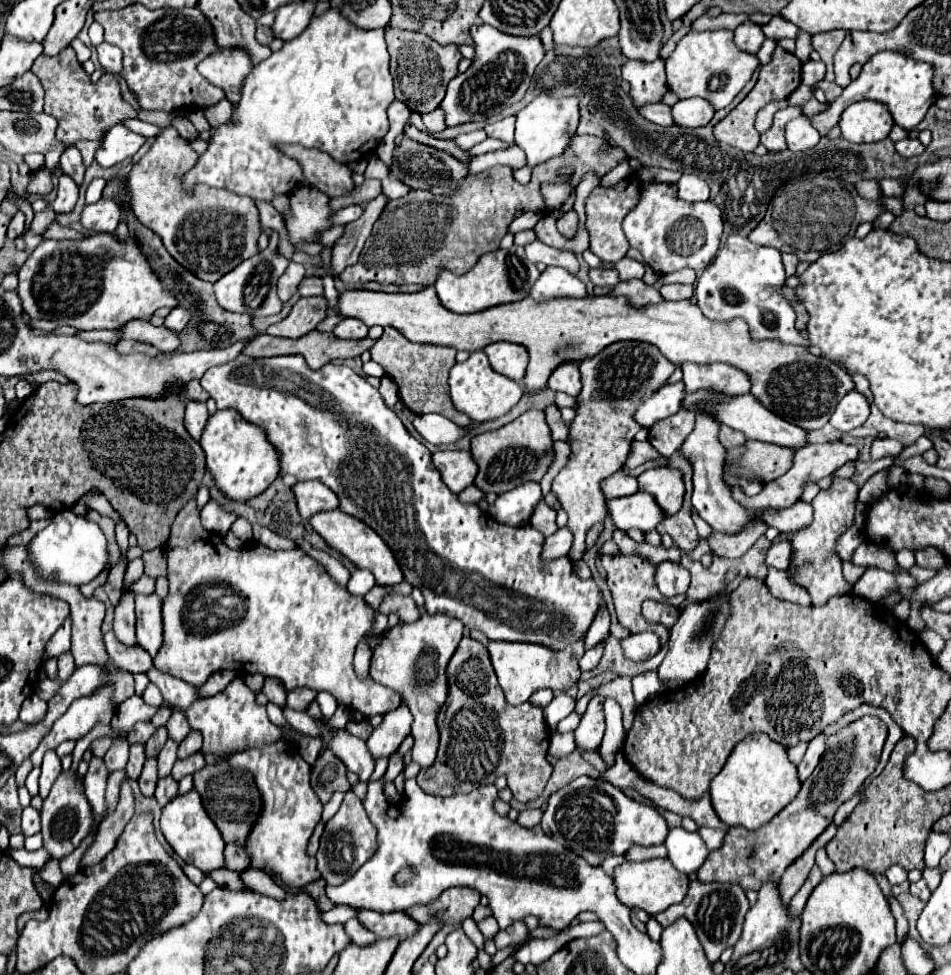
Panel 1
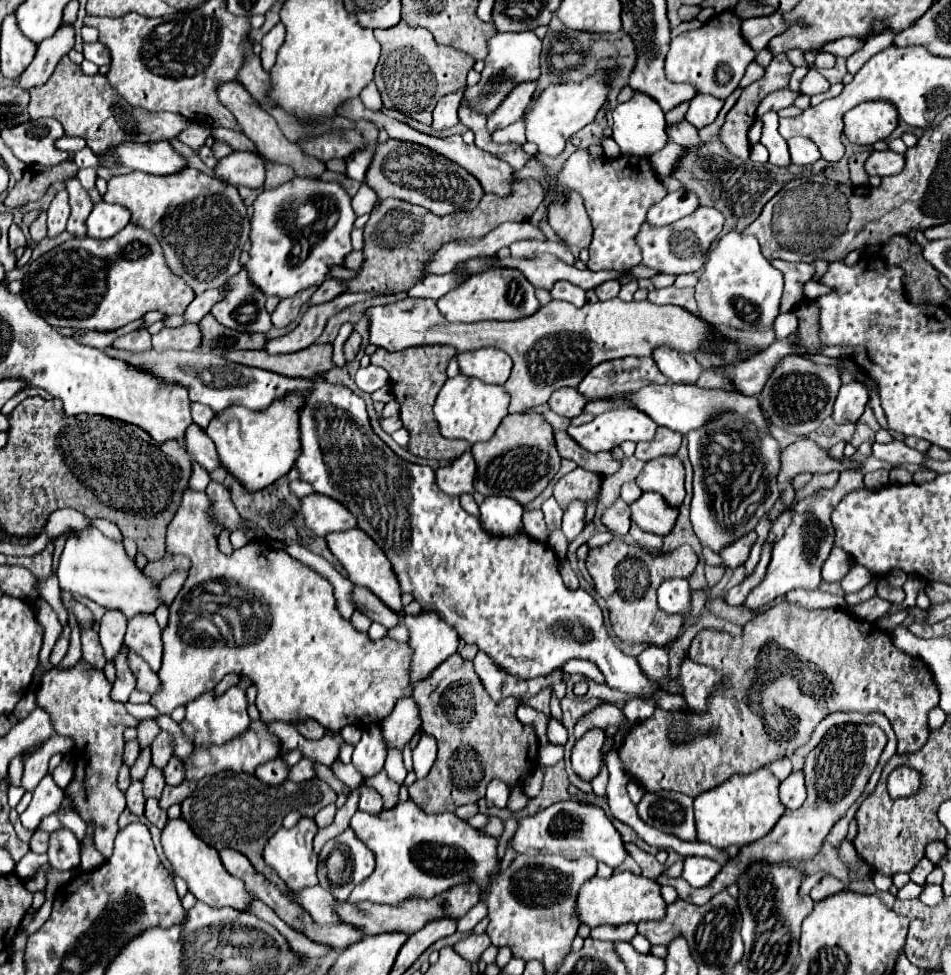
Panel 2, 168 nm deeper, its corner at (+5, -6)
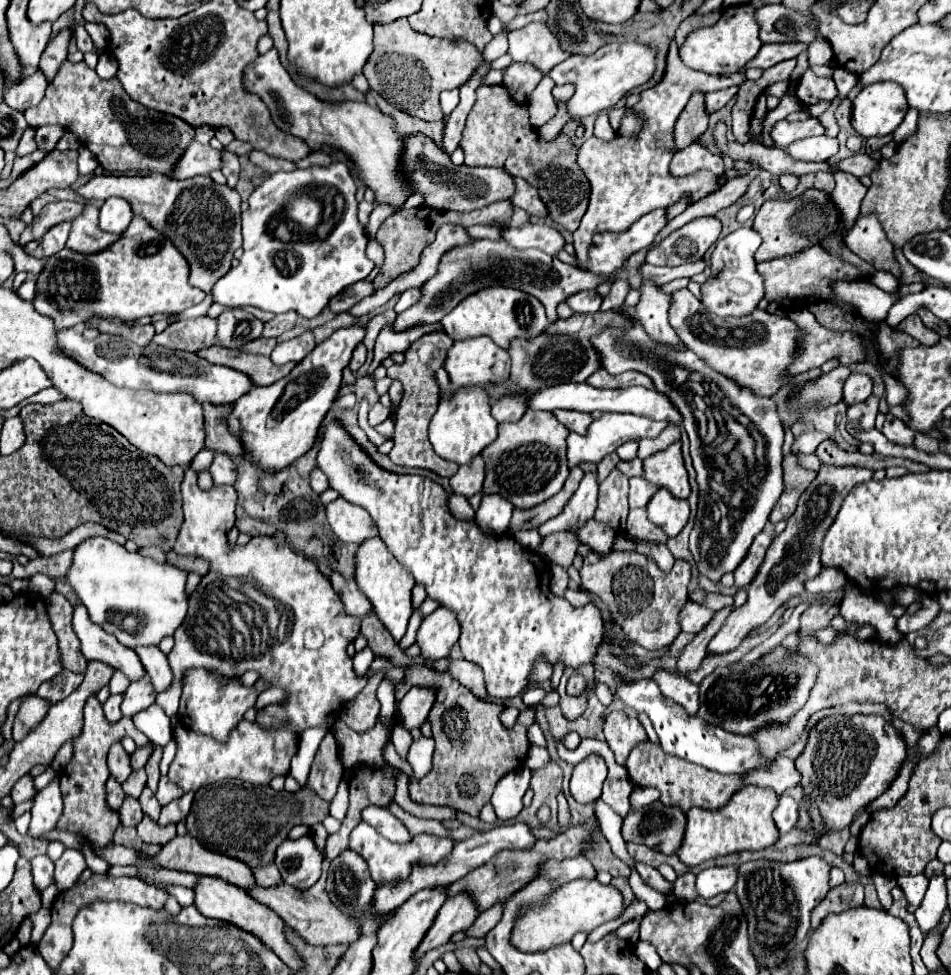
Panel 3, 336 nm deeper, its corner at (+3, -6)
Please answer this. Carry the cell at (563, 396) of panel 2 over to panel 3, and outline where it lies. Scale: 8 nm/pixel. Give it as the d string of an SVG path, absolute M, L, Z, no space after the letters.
M555 410L553 412L557 416L557 420L561 424L565 424L571 432L577 432L577 434L583 434L587 430L587 426L593 422L591 414L587 412L571 412L571 410Z

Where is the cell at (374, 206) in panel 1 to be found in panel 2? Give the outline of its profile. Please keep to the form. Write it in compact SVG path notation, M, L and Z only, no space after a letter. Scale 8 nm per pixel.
M309 288L309 290L305 290L305 292L299 292L299 294L293 296L293 298L281 300L279 306L275 308L275 312L271 314L273 328L285 328L285 326L289 326L289 324L297 318L301 306L311 298L311 294L313 294L313 288Z

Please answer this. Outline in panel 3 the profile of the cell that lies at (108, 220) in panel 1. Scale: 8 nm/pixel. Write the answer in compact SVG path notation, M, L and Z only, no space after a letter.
M109 198L99 212L99 228L111 234L121 234L133 218L131 206L123 198Z

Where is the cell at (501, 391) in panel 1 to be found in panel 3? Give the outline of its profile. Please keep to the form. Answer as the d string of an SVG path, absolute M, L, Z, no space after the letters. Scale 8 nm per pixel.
M485 386L449 388L449 394L441 398L439 408L429 424L429 440L435 452L445 460L467 464L497 438L497 426L499 422L491 414L491 396L487 394Z

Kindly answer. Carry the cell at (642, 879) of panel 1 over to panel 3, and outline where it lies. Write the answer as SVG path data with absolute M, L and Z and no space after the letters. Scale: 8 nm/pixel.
M575 880L551 894L551 898L547 898L541 908L525 910L515 922L511 942L523 952L547 950L571 942L577 932L589 934L597 926L621 918L625 908L625 898L613 884L601 884L599 880Z

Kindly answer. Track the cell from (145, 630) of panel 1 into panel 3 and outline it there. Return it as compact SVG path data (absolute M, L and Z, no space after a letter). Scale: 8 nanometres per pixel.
M139 646L135 652L141 658L155 690L161 692L167 688L167 684L171 684L171 668L167 664L167 656L159 650L159 646Z

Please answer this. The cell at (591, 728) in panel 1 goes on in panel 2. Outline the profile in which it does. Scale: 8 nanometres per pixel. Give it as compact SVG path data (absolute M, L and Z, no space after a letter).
M599 728L589 730L581 740L577 740L571 752L571 766L581 780L591 782L593 778L599 776L603 742L605 742L605 734Z

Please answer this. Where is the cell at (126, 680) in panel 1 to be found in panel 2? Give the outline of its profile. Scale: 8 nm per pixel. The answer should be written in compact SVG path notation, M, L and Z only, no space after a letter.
M83 660L69 670L49 670L41 678L41 684L37 686L37 692L35 692L37 708L45 708L53 716L53 734L69 736L75 742L75 750L73 750L75 774L73 774L73 780L67 784L65 794L69 798L71 808L77 810L83 822L91 822L95 826L93 844L105 858L113 854L113 840L117 836L117 820L121 812L125 810L125 794L117 788L117 772L121 768L121 754L125 744L123 732L125 728L135 728L139 724L131 714L127 714L125 706L119 702L113 702L109 694L111 694L111 684L107 682L105 674L101 670L89 668Z

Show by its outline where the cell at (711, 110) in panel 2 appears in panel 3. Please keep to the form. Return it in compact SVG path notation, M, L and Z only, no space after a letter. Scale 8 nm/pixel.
M727 88L727 90L705 94L705 110L707 110L707 114L713 114L713 112L721 110L735 94L737 94L737 88Z

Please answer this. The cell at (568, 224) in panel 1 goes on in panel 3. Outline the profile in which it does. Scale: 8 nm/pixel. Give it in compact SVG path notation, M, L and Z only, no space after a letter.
M479 86L477 100L467 116L461 146L467 166L495 166L513 176L521 176L537 188L547 206L547 216L565 230L575 232L587 210L589 184L577 166L577 148L567 136L557 136L553 142L541 142L527 120L527 106L509 98L499 86Z

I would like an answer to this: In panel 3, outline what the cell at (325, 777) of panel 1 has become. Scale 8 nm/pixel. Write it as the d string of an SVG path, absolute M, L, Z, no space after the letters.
M221 780L203 786L195 792L191 812L185 818L187 832L213 852L243 860L251 868L269 866L275 860L275 848L287 838L295 824L315 826L329 814L329 802L317 792L303 786L291 794L287 790L273 790L271 786L253 786L241 780Z

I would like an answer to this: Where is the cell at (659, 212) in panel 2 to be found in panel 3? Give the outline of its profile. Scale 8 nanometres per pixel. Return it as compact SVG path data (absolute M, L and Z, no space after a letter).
M655 208L643 218L639 218L627 232L621 234L599 234L593 240L589 252L589 264L577 262L579 268L591 270L595 274L615 272L631 254L653 244L655 236L667 226L667 210Z

